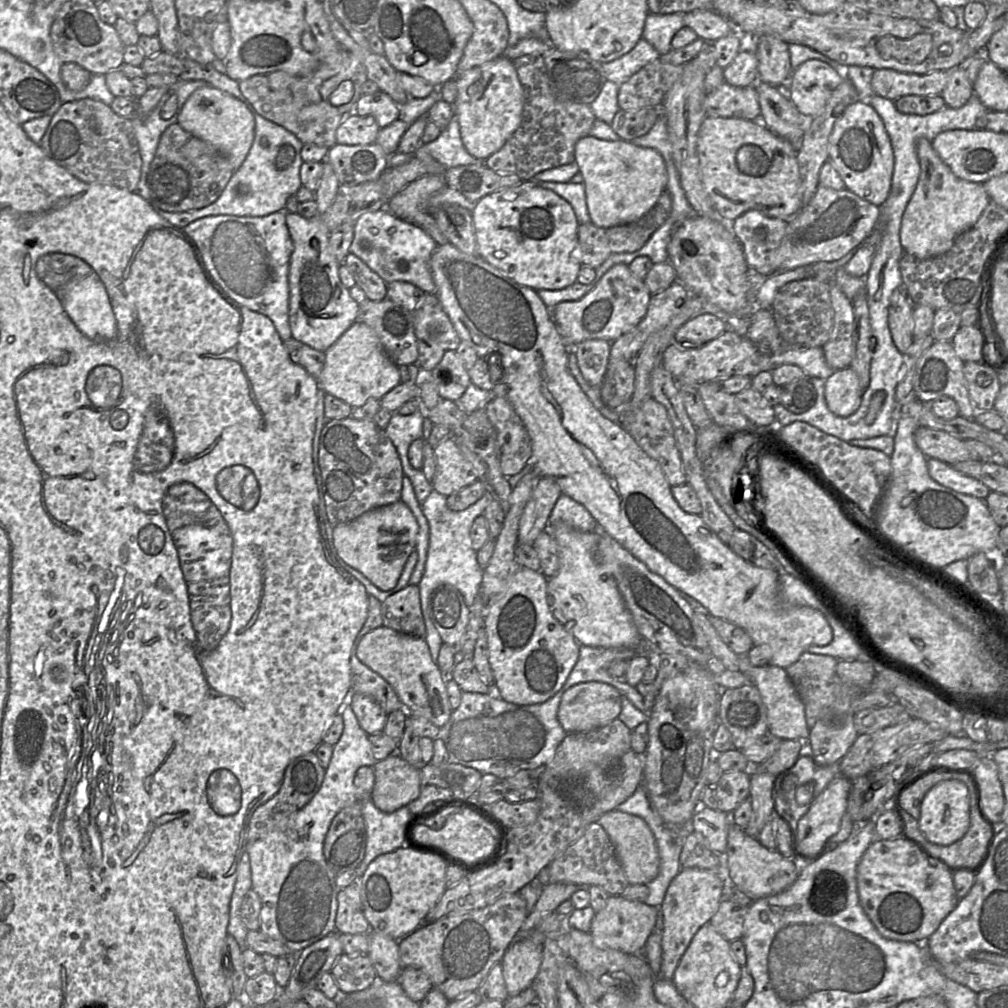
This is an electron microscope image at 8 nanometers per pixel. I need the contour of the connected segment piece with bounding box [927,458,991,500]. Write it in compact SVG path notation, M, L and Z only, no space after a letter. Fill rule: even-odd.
M934 458L927 459L927 468L930 477L947 488L958 493L985 500L990 489L980 481L954 469L953 465Z

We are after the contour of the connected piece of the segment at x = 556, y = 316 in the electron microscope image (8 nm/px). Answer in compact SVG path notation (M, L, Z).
M617 264L581 299L557 304L551 309L552 317L565 341L568 357L569 353L575 352L576 345L582 341L602 339L612 342L632 330L645 316L650 299L651 293L644 280L636 278L628 265Z

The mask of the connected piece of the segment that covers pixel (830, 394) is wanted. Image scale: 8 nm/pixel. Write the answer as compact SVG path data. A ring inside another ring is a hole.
M851 367L835 370L825 380L825 400L828 409L839 417L849 417L861 405L863 389Z

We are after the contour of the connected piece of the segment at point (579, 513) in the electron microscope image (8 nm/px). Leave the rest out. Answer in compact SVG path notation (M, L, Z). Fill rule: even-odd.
M561 494L558 498L547 527L558 522L564 522L580 532L592 532L599 528L597 521L589 511L565 494Z

